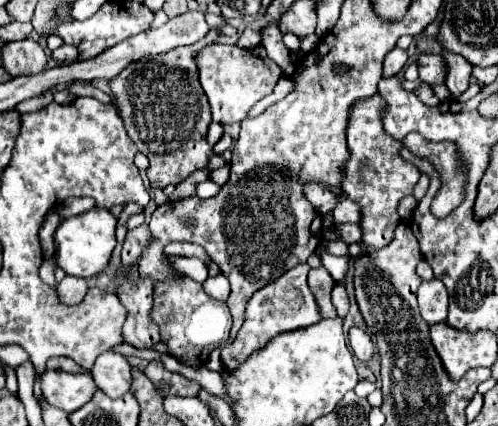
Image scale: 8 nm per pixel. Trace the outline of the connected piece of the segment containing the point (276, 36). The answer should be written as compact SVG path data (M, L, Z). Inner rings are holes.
M270 25L264 29L262 45L266 47L268 55L278 63L278 67L284 71L284 75L292 75L292 71L296 69L294 67L296 63L290 59L290 51L282 43L282 31L276 25Z

